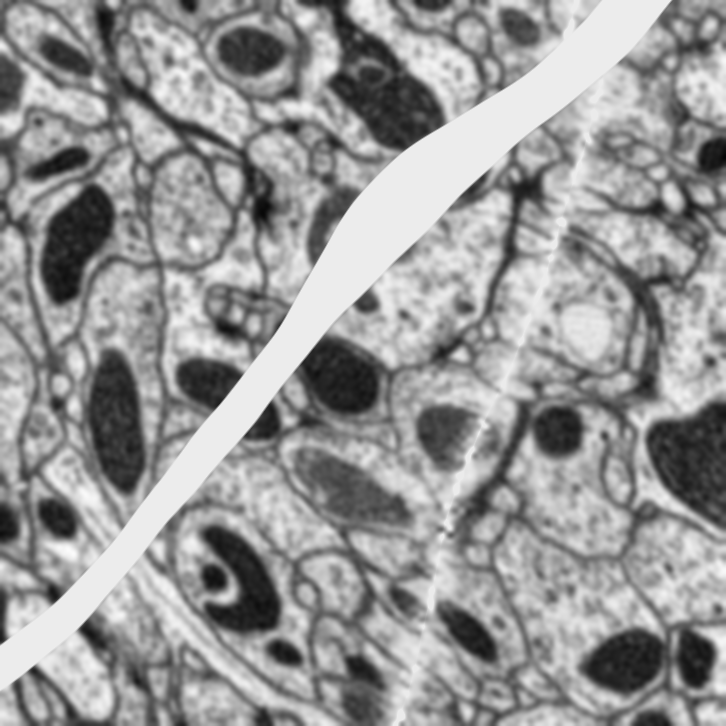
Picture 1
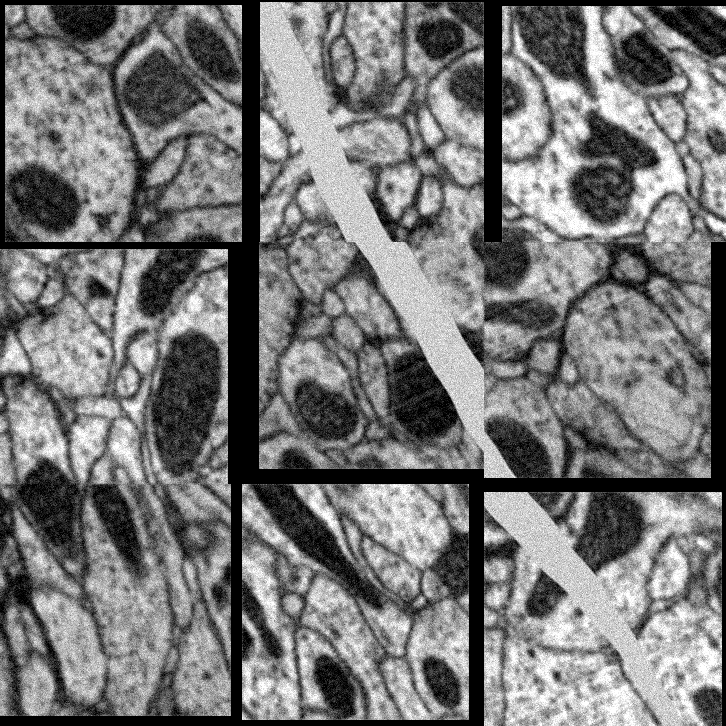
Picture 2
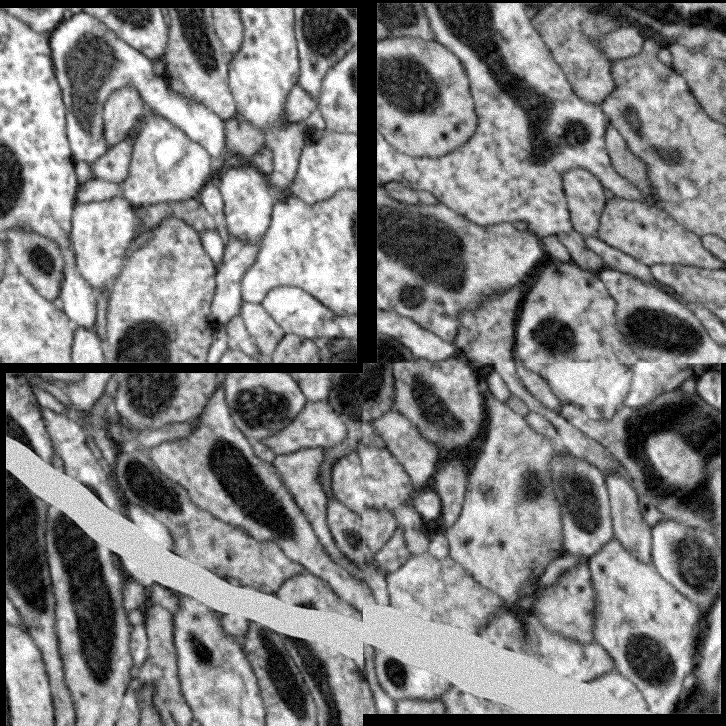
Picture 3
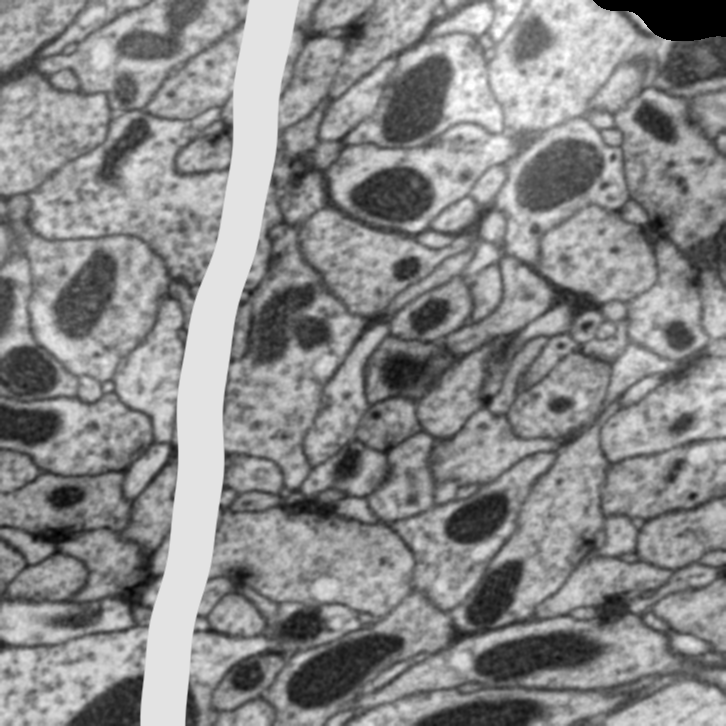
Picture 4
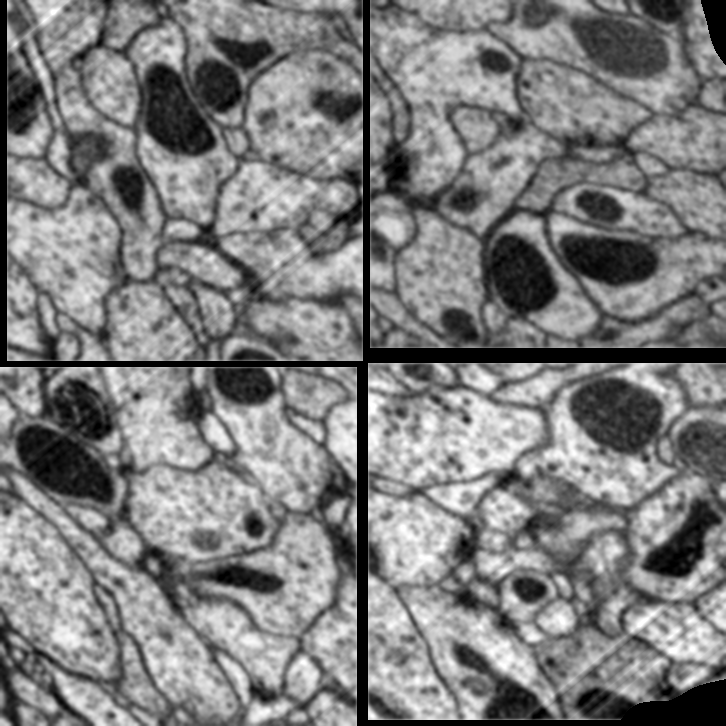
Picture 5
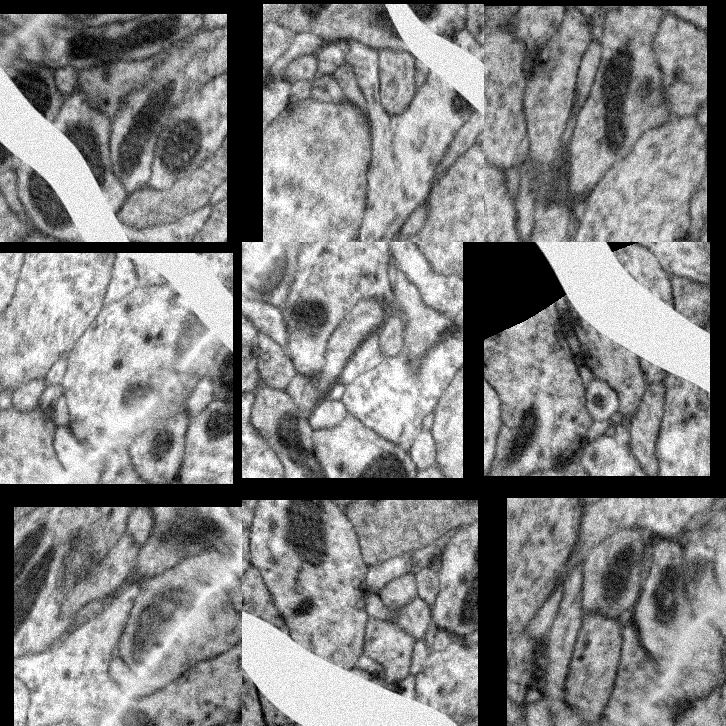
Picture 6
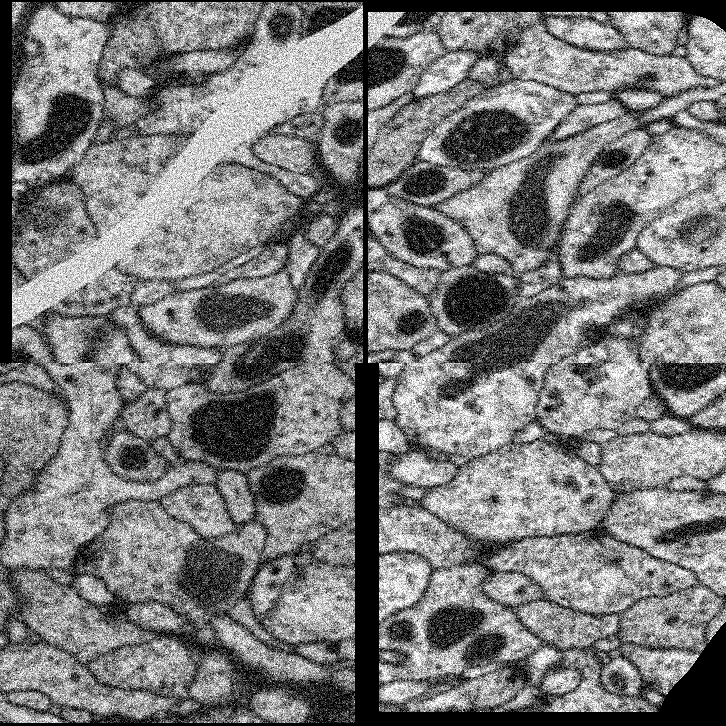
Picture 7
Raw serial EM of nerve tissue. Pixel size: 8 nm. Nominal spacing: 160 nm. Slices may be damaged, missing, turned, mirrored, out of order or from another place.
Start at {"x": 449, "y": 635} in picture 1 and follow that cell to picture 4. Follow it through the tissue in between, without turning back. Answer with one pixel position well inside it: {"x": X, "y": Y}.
{"x": 667, "y": 320}

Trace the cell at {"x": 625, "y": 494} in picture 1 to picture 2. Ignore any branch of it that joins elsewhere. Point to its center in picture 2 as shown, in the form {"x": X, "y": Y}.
{"x": 669, "y": 576}

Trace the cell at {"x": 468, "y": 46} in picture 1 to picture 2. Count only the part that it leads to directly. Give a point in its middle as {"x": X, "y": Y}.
{"x": 668, "y": 114}

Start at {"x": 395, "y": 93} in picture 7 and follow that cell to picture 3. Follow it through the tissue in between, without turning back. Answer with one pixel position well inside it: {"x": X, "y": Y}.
{"x": 631, "y": 168}

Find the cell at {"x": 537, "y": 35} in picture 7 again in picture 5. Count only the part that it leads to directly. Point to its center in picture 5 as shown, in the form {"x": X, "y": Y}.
{"x": 700, "y": 201}

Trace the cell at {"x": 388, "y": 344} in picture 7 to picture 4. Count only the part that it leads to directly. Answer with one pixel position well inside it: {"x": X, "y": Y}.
{"x": 366, "y": 267}

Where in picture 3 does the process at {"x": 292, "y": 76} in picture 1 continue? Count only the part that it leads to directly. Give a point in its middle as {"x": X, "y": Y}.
{"x": 414, "y": 92}

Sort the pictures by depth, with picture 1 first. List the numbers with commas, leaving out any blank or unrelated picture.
1, 2, 3, 4, 5, 6, 7

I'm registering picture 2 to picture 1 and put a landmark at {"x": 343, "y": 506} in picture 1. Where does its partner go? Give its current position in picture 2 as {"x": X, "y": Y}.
{"x": 362, "y": 525}

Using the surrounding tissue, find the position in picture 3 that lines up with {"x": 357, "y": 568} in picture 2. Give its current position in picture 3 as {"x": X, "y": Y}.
{"x": 332, "y": 552}

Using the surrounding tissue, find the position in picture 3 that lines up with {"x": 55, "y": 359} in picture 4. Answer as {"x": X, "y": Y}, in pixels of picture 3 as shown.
{"x": 339, "y": 61}

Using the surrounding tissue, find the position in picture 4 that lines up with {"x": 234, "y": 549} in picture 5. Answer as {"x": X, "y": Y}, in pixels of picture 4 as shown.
{"x": 489, "y": 556}

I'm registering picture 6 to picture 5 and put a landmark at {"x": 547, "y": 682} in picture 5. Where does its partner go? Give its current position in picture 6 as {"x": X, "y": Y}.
{"x": 350, "y": 543}

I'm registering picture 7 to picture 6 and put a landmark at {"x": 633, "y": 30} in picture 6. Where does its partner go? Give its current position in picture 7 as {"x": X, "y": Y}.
{"x": 512, "y": 640}

